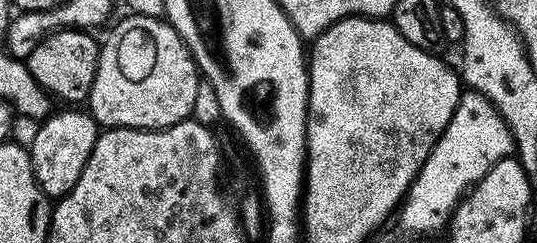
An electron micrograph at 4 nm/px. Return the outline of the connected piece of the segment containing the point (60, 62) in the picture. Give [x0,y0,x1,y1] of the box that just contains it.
[27,28,101,102]

